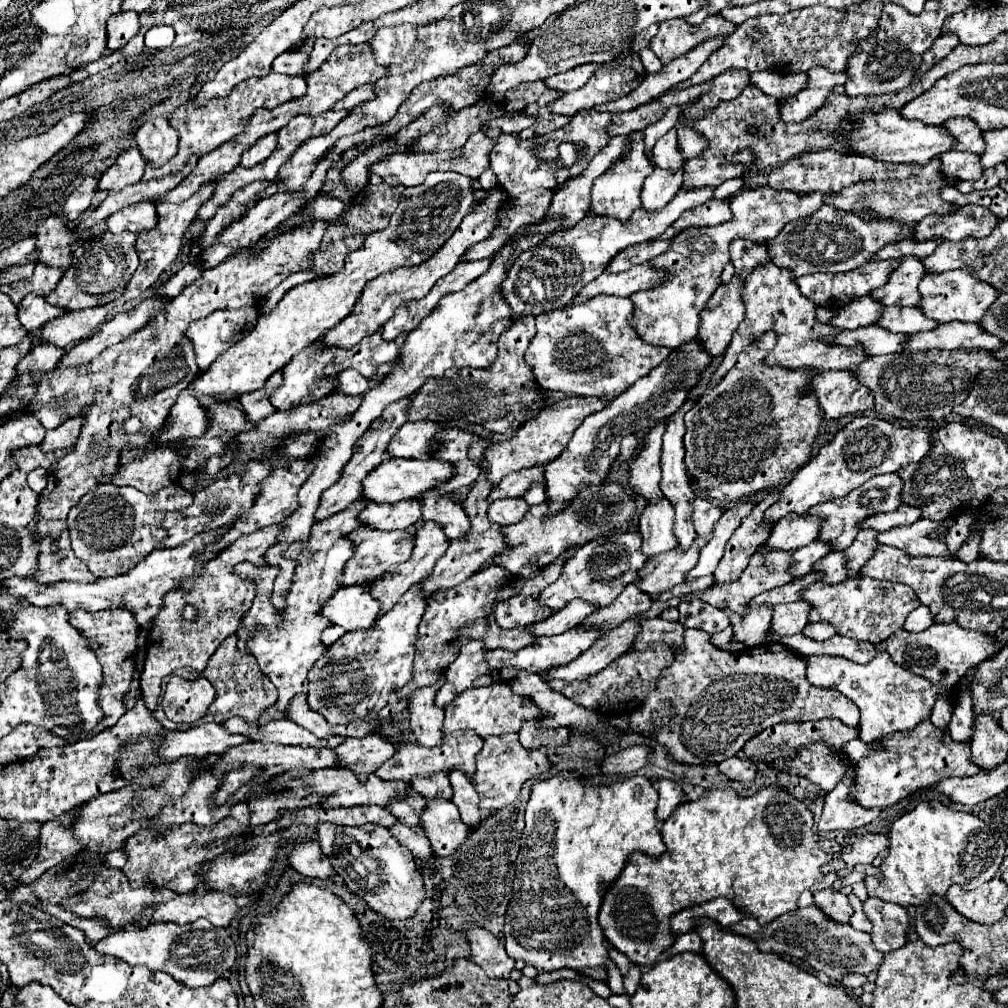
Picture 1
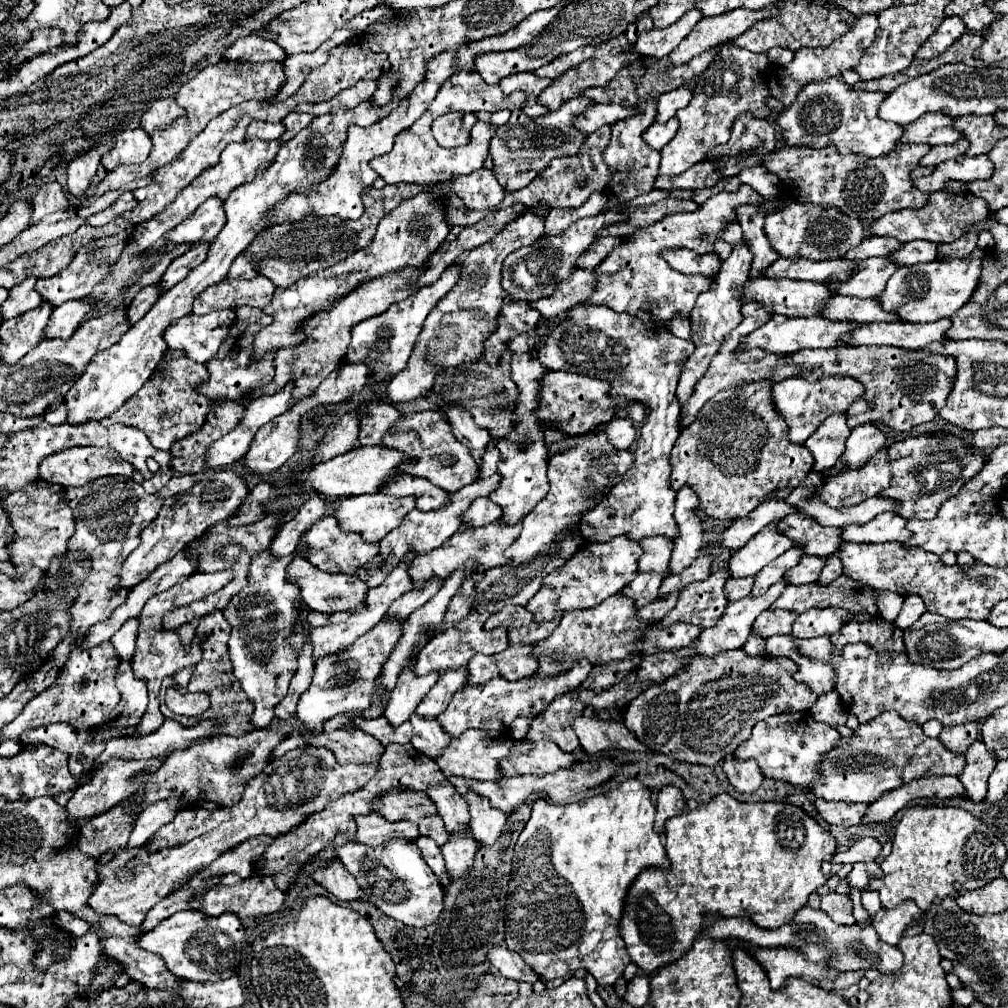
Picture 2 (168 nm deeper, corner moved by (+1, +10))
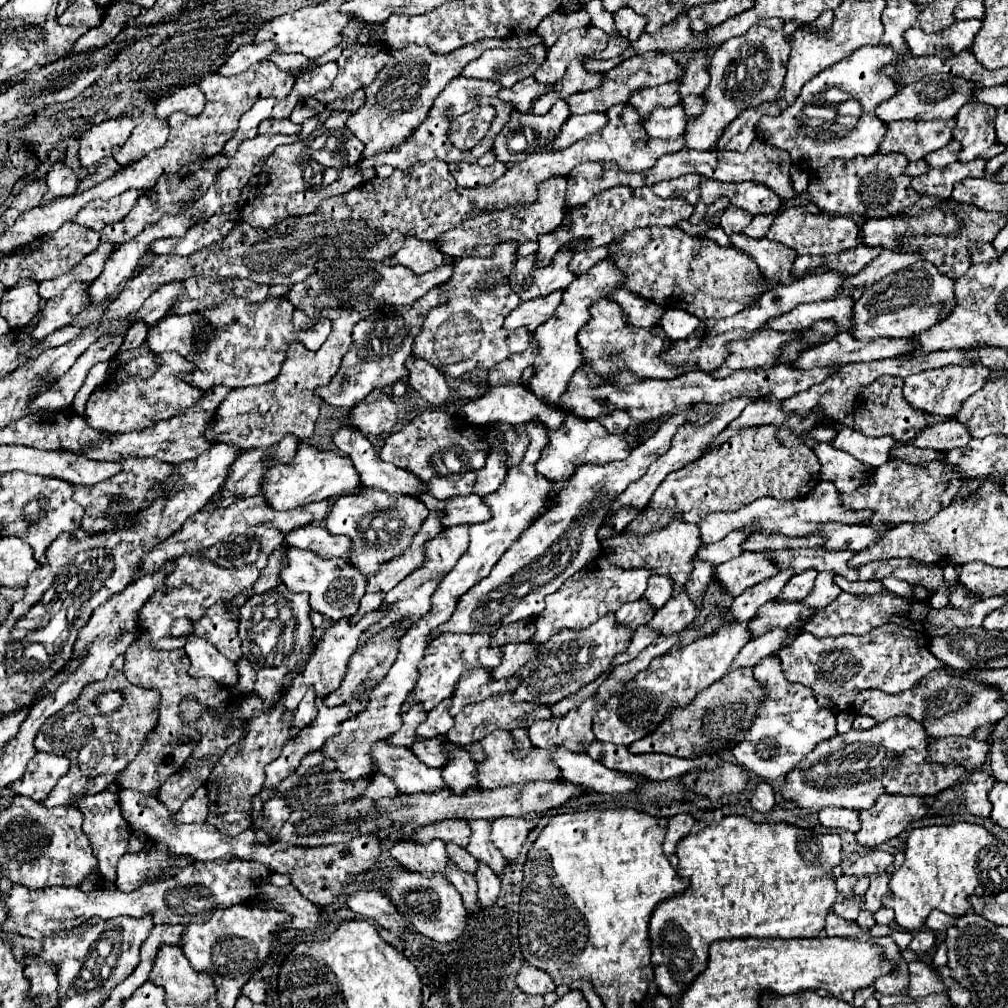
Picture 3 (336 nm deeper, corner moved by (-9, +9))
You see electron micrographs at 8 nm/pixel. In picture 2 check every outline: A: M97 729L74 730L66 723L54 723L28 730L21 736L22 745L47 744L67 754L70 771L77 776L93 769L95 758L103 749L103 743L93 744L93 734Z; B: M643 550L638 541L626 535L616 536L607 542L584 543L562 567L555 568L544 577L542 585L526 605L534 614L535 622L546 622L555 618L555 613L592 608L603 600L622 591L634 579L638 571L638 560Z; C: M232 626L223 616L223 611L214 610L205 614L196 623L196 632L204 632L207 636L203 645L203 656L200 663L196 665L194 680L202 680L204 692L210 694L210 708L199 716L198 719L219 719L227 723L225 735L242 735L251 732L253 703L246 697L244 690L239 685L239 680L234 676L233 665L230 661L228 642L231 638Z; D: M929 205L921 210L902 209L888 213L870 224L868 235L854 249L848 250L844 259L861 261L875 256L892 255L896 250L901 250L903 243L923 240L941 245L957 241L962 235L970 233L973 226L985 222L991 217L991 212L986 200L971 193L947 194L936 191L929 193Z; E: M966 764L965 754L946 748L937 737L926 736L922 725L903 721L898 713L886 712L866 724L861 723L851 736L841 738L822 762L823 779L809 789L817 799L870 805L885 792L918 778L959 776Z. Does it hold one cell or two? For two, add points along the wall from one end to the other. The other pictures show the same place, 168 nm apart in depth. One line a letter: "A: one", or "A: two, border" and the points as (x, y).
A: one
B: one
C: one
D: two, border (868, 234), (888, 235), (895, 237), (902, 243)
E: one

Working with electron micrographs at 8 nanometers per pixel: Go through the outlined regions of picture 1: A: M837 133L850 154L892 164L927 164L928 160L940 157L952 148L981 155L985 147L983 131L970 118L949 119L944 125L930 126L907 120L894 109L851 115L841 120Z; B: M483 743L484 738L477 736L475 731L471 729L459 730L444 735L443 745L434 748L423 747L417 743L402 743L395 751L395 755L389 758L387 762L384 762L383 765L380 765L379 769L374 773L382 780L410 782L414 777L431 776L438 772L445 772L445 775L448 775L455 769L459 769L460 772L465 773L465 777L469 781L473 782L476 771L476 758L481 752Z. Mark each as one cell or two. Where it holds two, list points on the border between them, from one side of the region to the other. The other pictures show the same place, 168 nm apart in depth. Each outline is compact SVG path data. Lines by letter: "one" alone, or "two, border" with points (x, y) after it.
A: two, border (944, 125), (944, 128), (953, 138), (953, 147)
B: one

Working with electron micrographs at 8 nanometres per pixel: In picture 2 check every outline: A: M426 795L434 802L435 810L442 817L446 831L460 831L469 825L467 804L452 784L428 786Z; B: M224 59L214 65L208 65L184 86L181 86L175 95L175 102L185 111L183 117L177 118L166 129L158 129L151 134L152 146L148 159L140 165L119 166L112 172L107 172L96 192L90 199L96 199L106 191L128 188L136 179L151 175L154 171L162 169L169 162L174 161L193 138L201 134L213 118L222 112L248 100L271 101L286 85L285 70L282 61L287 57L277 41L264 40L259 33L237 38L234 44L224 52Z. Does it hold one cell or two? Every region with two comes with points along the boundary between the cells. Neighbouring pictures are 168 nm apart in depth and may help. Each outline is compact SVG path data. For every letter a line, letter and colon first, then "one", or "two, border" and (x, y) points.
A: one
B: two, border (224, 59), (253, 62), (281, 62)

